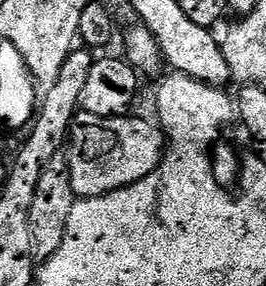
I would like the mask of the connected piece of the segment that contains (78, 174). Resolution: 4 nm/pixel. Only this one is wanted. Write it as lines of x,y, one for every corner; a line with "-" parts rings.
84,111
75,115
67,142
67,176
78,198
107,195
134,185
139,179
151,175
151,171
161,164
167,144
164,133
152,120
140,121
133,116
96,117

